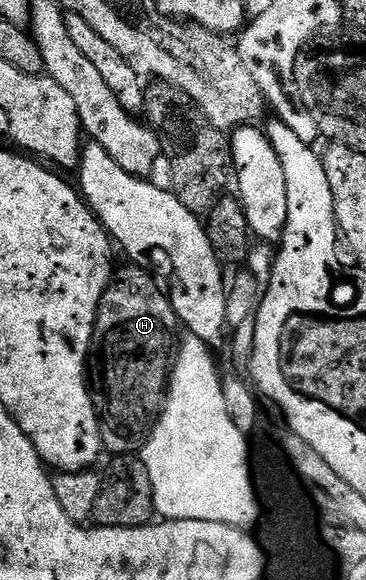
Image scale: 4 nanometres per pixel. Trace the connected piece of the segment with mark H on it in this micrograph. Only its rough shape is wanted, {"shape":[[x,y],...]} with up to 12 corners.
{"shape":[[140,264],[96,313],[92,402],[116,456],[143,451],[182,338]]}

